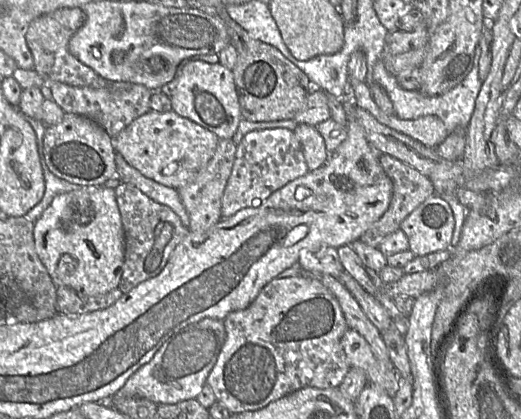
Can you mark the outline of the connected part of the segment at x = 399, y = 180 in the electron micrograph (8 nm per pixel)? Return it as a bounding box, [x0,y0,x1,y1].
[359,154,435,247]

